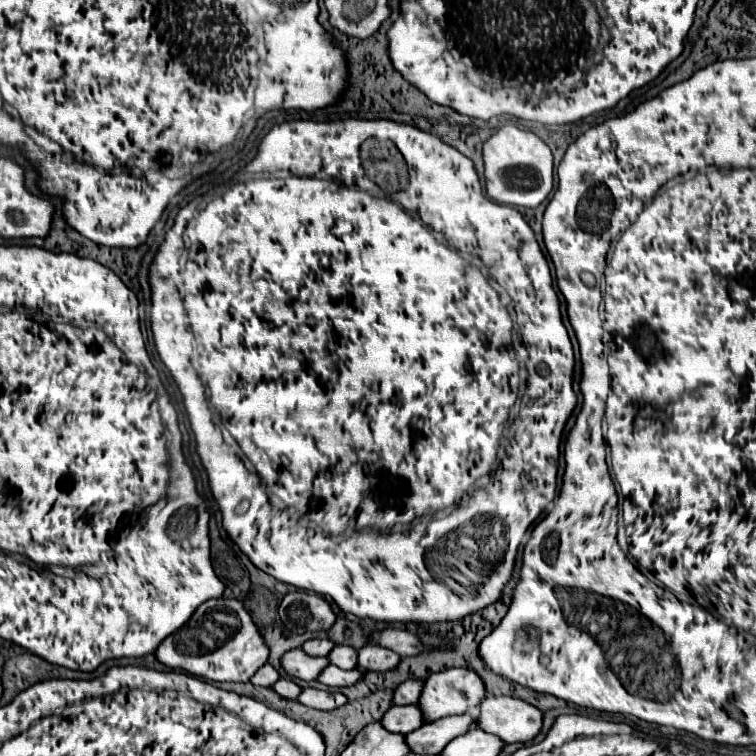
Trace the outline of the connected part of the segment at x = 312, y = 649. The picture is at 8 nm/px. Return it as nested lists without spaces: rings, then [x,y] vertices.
[[[315,638],[315,640],[307,640],[303,650],[311,656],[327,656],[331,650],[335,648],[335,644],[329,638]]]

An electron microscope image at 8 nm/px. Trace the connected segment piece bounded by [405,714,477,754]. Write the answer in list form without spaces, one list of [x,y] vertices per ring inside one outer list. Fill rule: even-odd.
[[[457,714],[447,716],[435,722],[429,722],[427,726],[421,726],[419,730],[413,730],[407,734],[407,744],[411,752],[417,754],[439,754],[453,738],[467,734],[475,726],[477,718],[471,714]]]

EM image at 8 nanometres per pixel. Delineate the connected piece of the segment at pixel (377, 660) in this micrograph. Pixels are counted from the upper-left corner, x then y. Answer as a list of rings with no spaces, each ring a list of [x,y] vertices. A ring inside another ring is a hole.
[[[367,644],[359,650],[359,664],[365,670],[379,670],[379,672],[389,672],[397,668],[401,662],[401,656],[395,654],[393,650],[387,650],[379,644]]]

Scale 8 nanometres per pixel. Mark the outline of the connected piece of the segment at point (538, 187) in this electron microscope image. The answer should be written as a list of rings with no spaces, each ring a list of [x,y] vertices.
[[[505,124],[483,144],[485,190],[499,204],[537,208],[553,190],[553,154],[549,146],[533,132]]]

